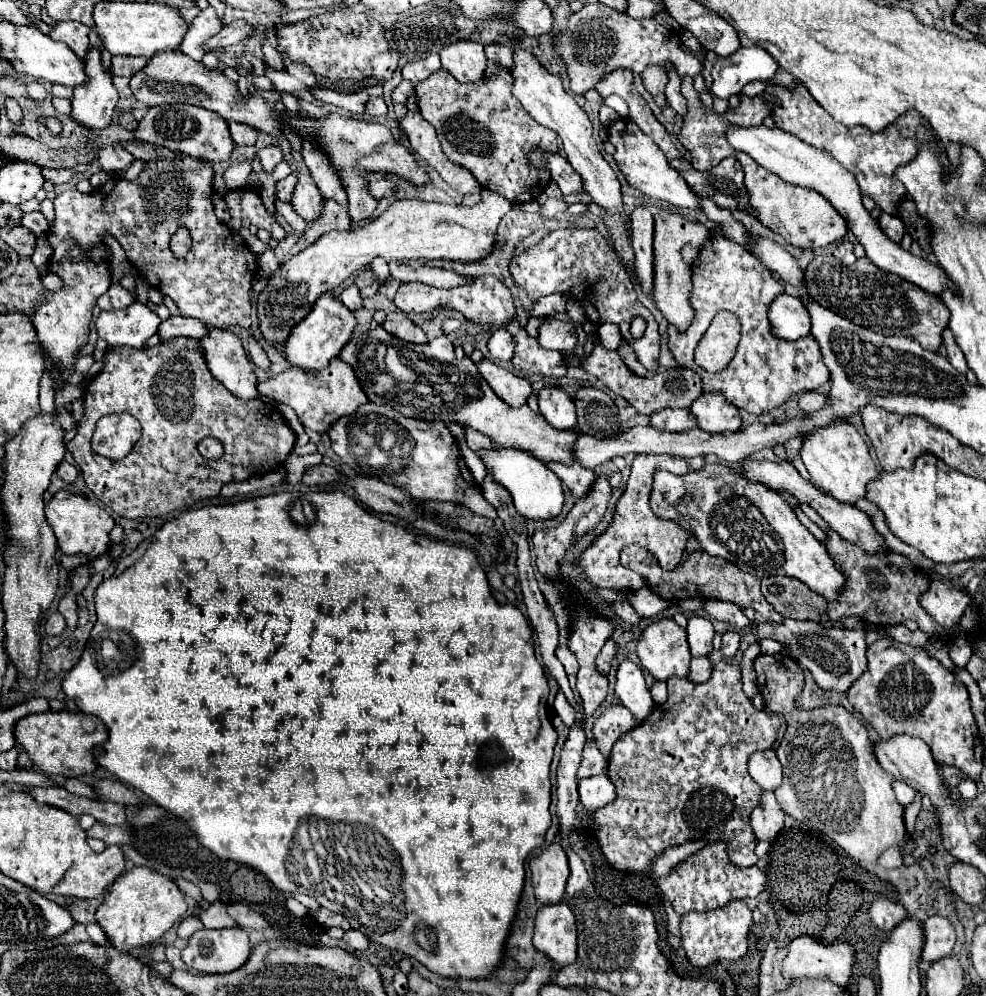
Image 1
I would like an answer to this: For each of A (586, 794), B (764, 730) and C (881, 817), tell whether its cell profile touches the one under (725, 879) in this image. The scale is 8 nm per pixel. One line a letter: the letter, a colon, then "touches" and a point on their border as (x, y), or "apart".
A: apart
B: touches (729, 855)
C: apart

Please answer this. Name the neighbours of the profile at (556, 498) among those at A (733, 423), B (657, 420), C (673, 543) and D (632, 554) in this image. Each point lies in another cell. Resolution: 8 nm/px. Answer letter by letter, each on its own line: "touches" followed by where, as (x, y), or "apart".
A: apart
B: apart
C: apart
D: apart

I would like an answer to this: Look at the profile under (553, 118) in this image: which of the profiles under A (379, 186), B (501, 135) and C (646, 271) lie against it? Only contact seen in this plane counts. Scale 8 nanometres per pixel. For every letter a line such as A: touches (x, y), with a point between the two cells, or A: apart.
A: apart
B: touches (526, 109)
C: touches (633, 250)

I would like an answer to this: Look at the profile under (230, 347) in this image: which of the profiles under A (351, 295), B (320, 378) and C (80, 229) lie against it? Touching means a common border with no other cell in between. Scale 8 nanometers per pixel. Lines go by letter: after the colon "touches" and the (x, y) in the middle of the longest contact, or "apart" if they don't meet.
A: apart
B: touches (258, 391)
C: touches (219, 327)

